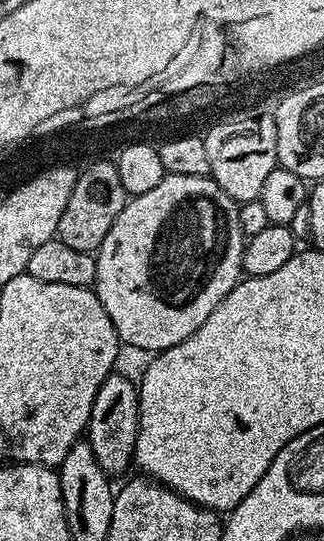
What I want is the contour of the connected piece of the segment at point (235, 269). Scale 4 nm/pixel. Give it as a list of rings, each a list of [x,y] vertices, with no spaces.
[[[166,173],[164,179],[159,183],[159,187],[151,187],[151,191],[143,191],[143,195],[138,197],[129,197],[123,211],[119,211],[119,219],[115,219],[115,223],[111,223],[111,231],[107,231],[107,239],[103,239],[103,243],[97,248],[95,254],[97,258],[95,292],[99,303],[103,303],[103,311],[107,311],[117,336],[126,346],[134,345],[137,349],[146,349],[149,355],[156,355],[183,343],[183,339],[187,339],[195,331],[199,331],[199,327],[203,327],[203,323],[207,323],[207,315],[211,315],[211,311],[215,311],[215,307],[219,307],[219,303],[223,303],[223,299],[235,288],[237,282],[242,280],[241,264],[245,254],[246,240],[243,227],[239,227],[238,202],[233,201],[231,195],[227,195],[227,191],[223,191],[223,187],[215,184],[210,176]]]

